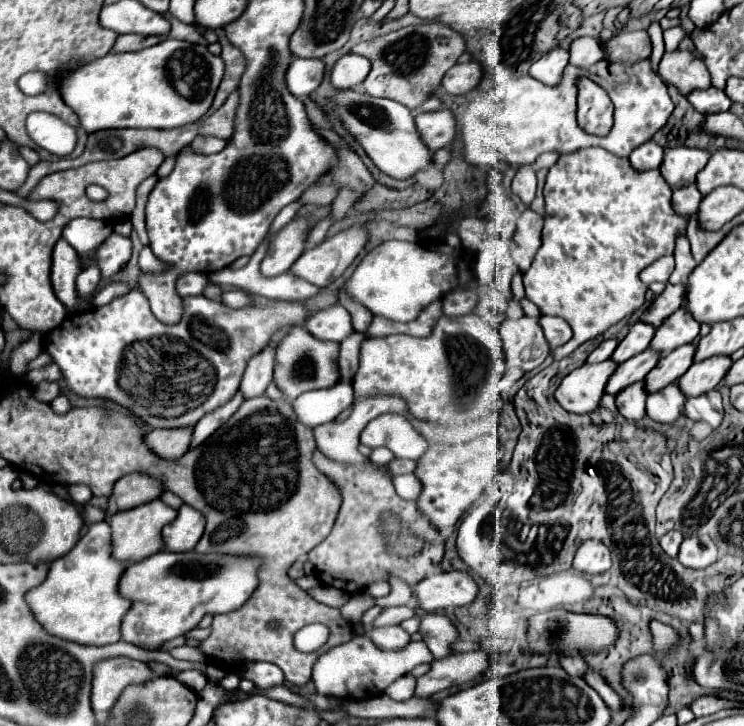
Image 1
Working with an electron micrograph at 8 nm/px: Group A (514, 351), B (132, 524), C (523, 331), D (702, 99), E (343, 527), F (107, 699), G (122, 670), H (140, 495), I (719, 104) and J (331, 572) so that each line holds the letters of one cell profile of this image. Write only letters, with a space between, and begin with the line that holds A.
A C
B
D I
E J
F G
H

